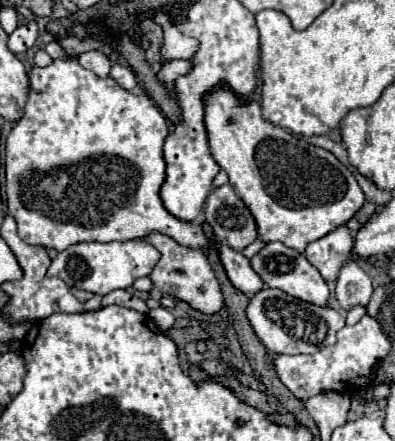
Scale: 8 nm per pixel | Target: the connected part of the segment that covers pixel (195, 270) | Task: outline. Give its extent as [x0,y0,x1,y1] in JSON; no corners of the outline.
[143,232,223,314]

